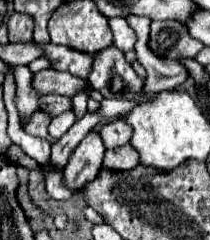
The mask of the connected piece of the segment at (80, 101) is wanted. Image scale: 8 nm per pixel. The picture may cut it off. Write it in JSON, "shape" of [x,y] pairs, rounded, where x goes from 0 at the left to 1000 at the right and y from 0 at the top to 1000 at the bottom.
{"shape":[[[367,388],[348,404],[348,463],[357,463],[367,504],[414,471],[414,388]]]}

